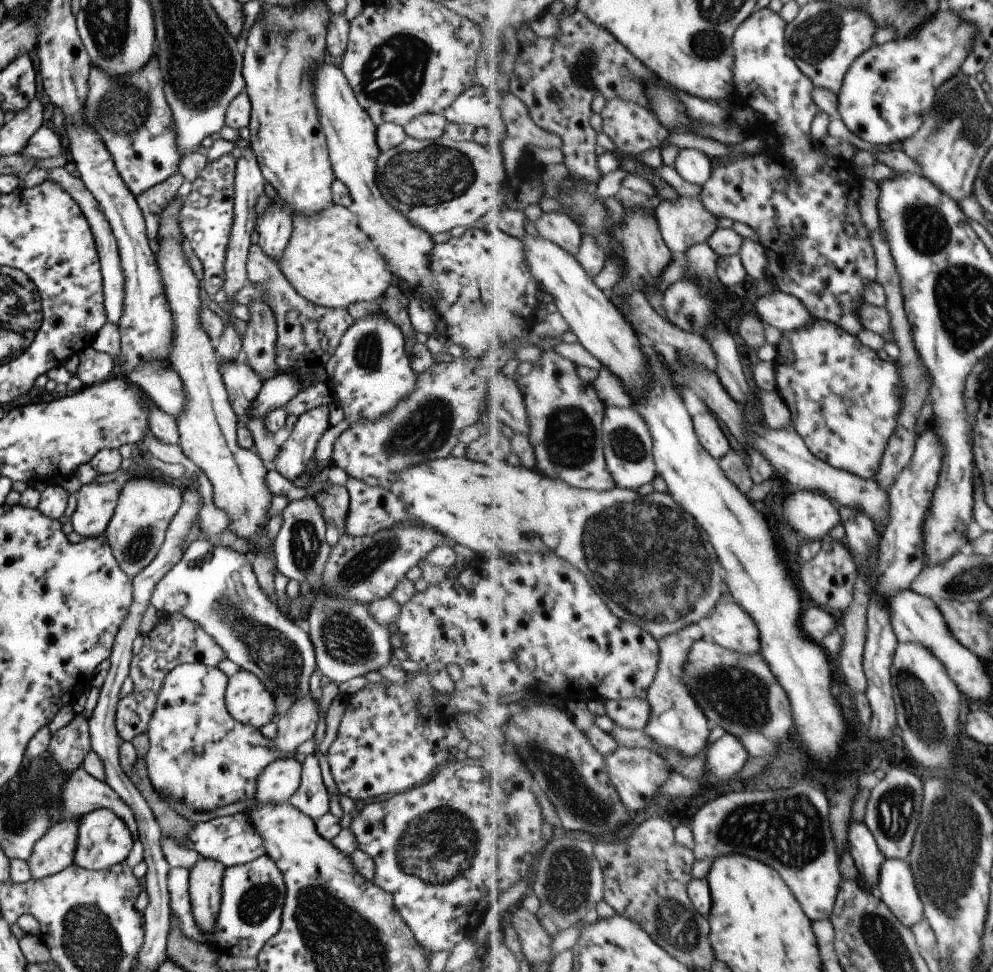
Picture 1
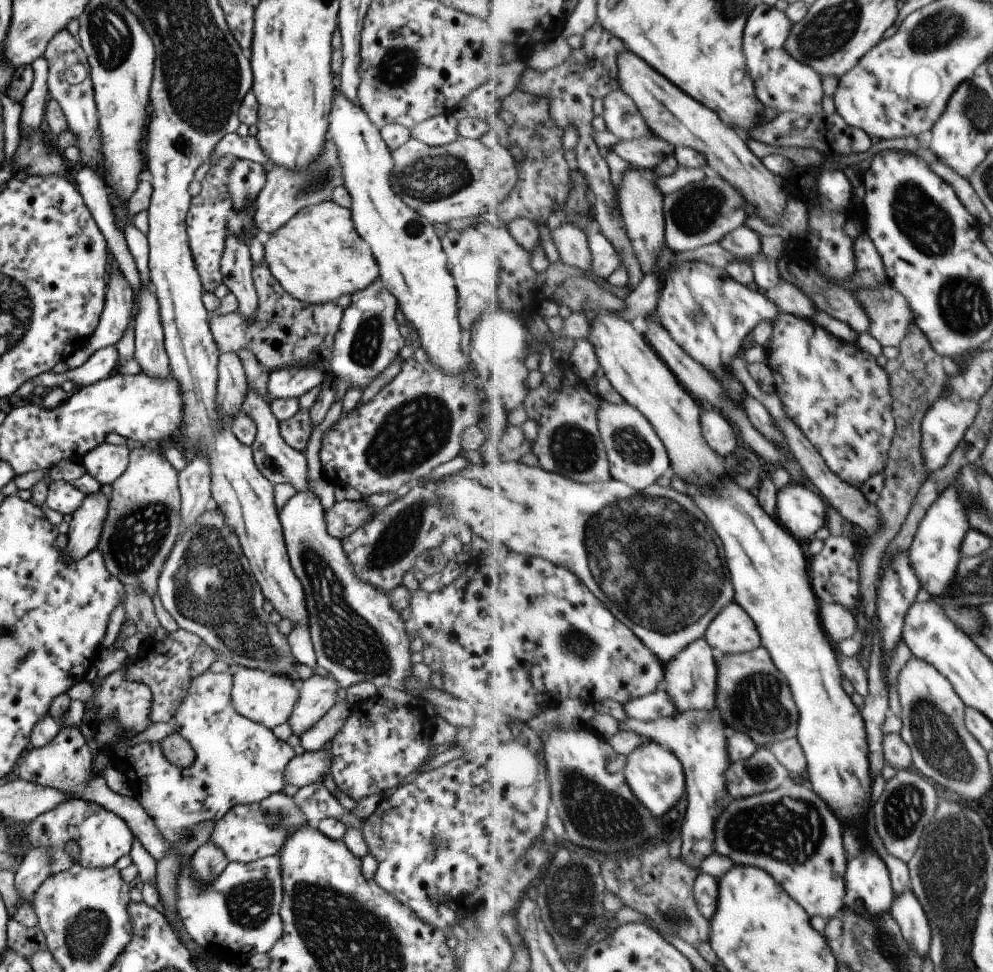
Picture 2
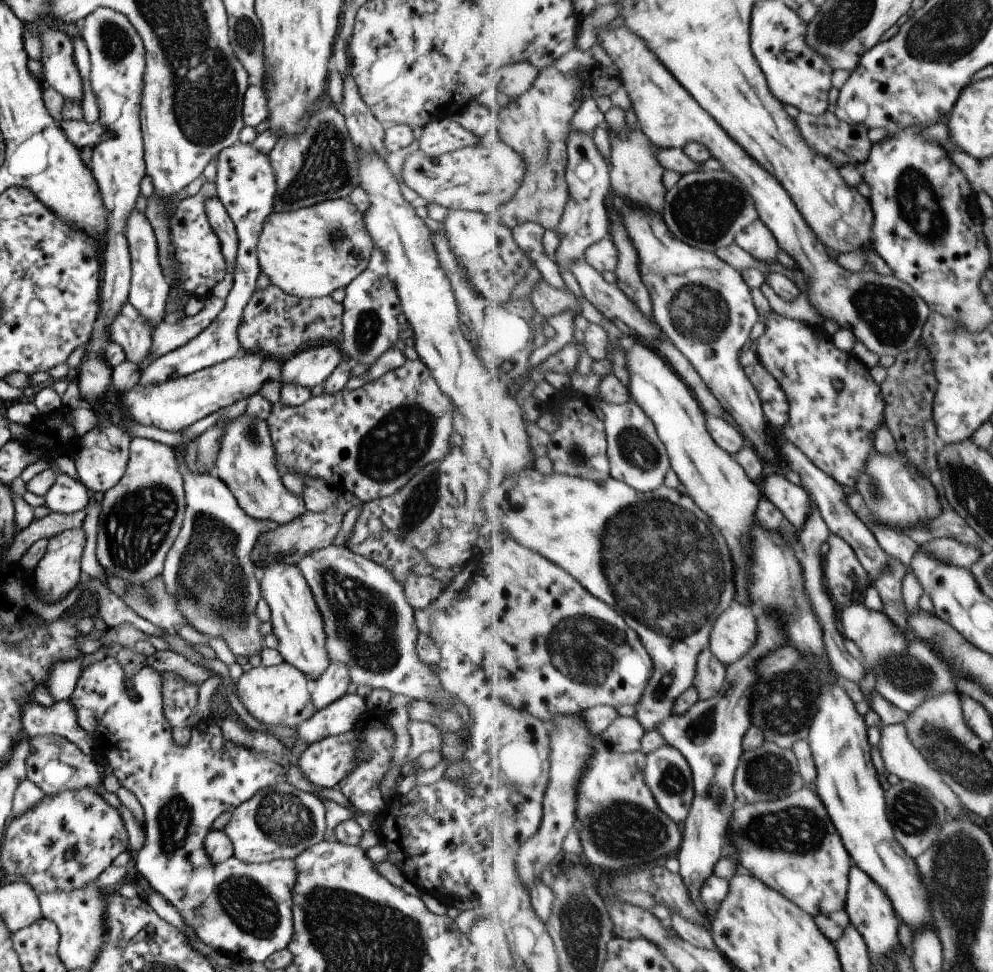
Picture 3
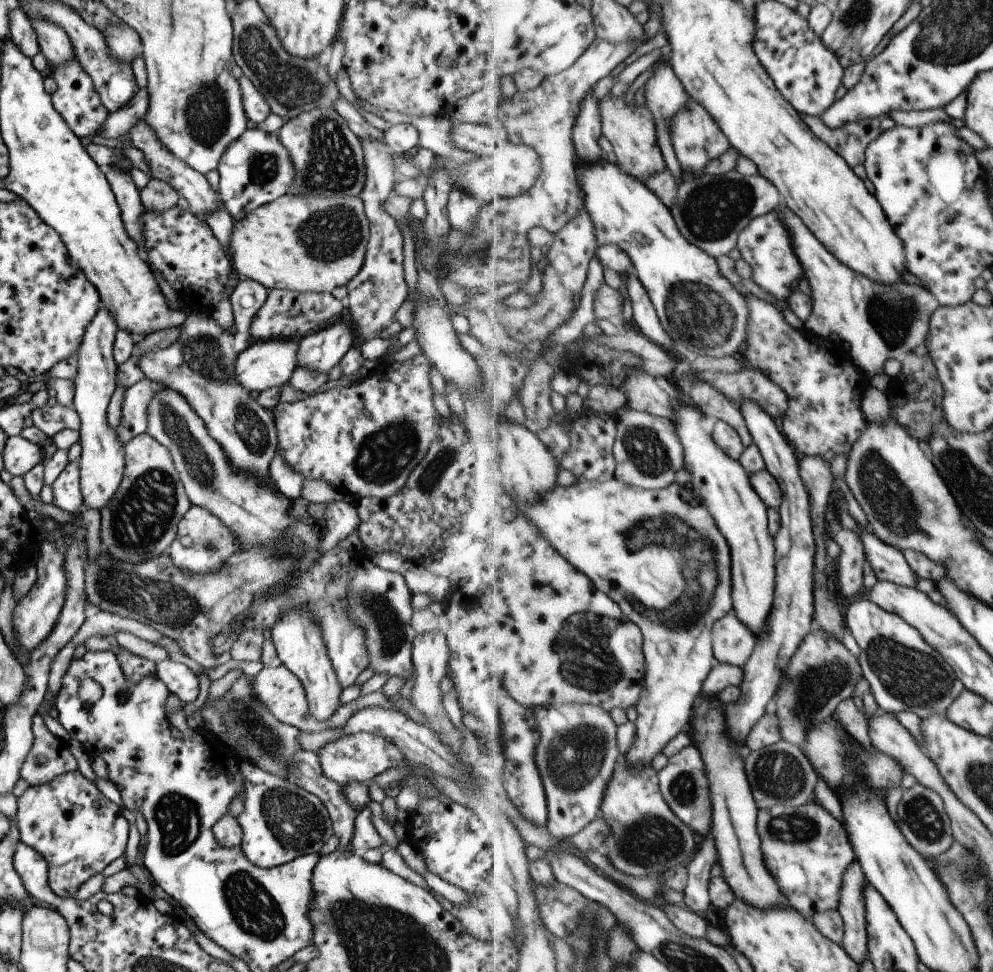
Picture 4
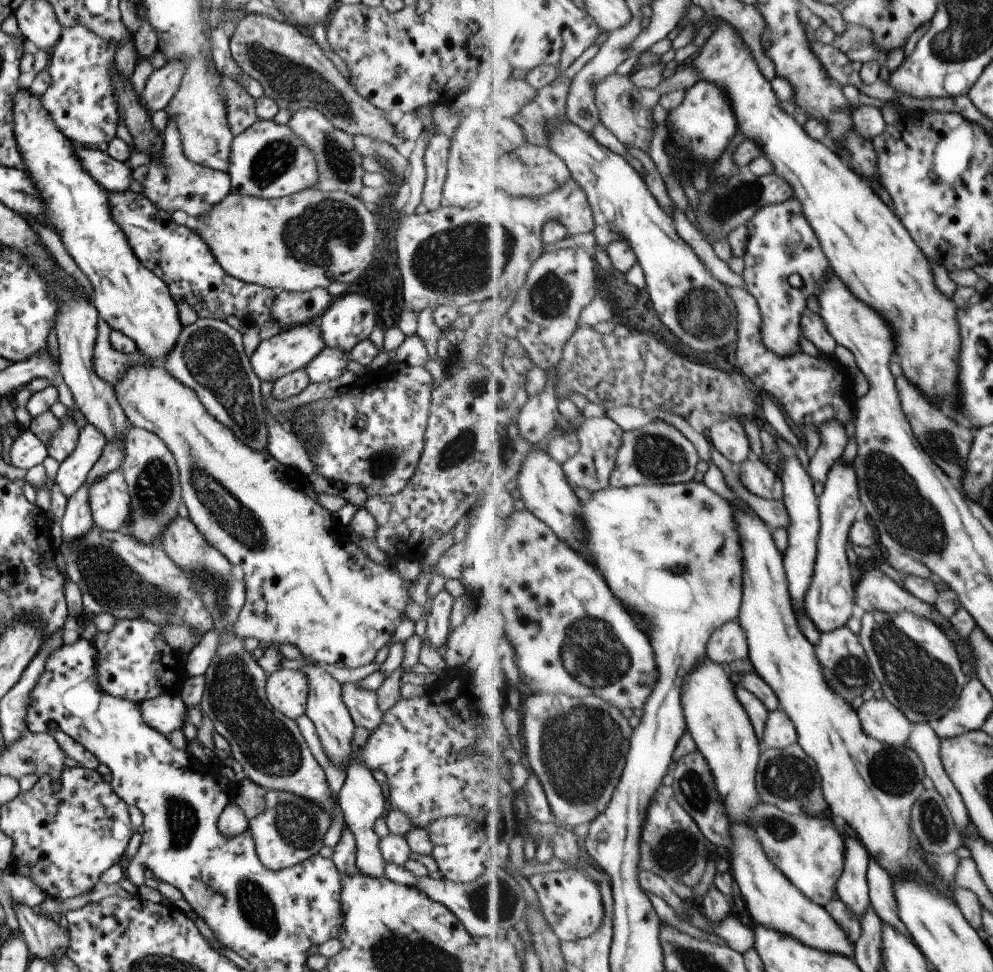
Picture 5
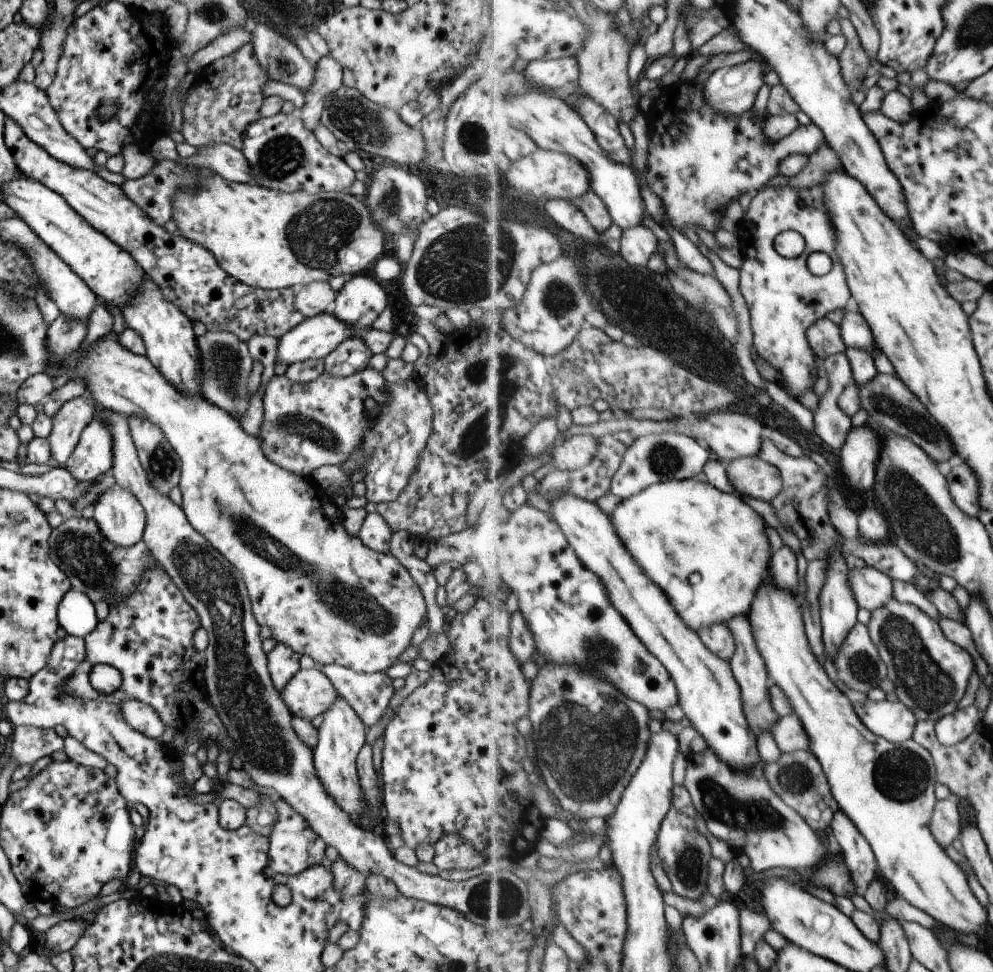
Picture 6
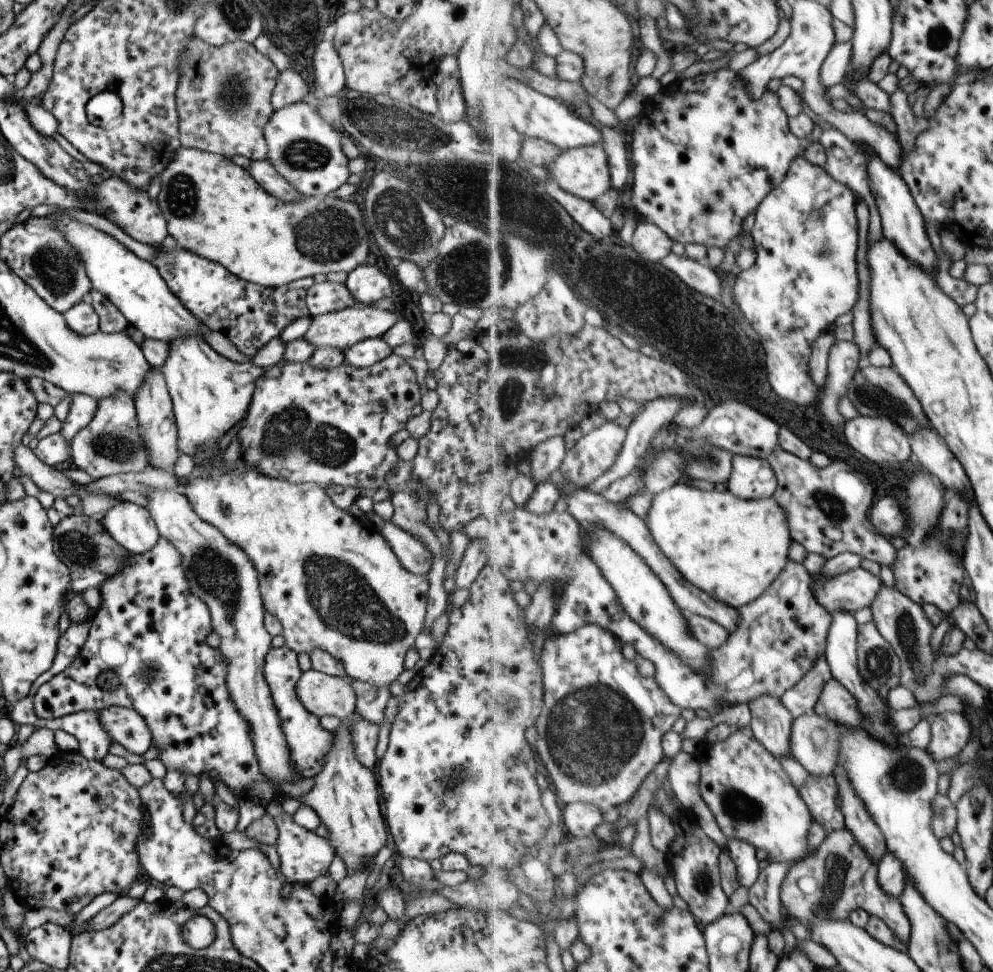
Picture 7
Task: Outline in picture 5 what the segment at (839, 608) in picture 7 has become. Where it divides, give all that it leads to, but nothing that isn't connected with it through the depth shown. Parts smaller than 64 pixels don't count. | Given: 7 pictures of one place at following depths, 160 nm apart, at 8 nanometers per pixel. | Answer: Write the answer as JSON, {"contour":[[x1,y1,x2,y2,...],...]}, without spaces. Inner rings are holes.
{"contour":[[873,565,865,567,855,588,856,604,865,611,912,611,929,619,935,610,933,605,915,597,905,587,901,588,893,578]]}

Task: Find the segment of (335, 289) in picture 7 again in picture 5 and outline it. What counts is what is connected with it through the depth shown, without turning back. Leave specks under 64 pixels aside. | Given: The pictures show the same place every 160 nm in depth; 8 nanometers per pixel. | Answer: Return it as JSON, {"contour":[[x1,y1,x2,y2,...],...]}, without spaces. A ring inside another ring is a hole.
{"contour":[[322,287,307,291,275,291,269,314,282,330,317,321,333,299]]}

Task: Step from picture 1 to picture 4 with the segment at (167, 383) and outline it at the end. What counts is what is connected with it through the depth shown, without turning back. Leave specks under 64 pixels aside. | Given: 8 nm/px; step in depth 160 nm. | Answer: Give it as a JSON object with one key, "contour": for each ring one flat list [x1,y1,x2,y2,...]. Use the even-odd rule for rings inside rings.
{"contour":[[109,166,102,167,102,170,118,204,124,229,129,238,134,240,141,258,145,260,146,253,142,241,142,228,139,223,139,215,143,208,140,203,138,188,127,171,118,171]]}

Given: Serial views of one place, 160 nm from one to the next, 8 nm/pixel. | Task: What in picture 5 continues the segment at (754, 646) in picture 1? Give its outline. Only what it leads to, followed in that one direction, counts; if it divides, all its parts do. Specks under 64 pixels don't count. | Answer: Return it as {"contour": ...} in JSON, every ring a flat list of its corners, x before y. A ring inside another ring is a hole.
{"contour":[[739,622,717,627,717,632,713,632,709,639,709,656,721,664,731,664,749,656,747,636]]}

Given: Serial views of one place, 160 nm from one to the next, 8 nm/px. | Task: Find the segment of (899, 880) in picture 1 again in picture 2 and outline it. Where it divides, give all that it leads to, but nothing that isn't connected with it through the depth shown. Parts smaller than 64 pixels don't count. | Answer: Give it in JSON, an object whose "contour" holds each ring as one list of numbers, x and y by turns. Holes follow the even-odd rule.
{"contour":[[912,890,895,894,890,914,897,920,905,940,912,945,915,952,928,956,931,949,932,929,927,914]]}

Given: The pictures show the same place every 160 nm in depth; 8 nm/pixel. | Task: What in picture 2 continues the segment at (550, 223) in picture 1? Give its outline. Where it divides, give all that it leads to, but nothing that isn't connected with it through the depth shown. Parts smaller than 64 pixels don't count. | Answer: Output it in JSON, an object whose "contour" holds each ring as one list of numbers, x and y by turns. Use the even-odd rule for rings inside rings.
{"contour":[[566,222,557,230,550,230,550,237,560,254,562,263,593,273,588,237,581,228]]}

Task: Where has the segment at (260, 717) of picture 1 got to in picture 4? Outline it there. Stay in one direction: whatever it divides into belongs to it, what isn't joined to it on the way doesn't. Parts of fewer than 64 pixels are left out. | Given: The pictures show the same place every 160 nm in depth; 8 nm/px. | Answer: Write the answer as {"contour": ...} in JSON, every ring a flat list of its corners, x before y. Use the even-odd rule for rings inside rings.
{"contour":[[274,663,264,665,258,674,252,675,252,689,256,699,266,706,266,709,279,721,298,728,301,732,319,732,331,728,332,723,316,721,308,713,305,691,301,681,285,666]]}

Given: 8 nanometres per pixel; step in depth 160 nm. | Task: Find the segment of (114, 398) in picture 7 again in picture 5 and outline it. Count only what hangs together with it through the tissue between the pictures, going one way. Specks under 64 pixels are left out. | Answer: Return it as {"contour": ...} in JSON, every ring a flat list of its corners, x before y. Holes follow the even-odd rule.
{"contour":[[87,423,83,430,79,430,73,452,59,464,54,479,54,484,57,484,65,498,73,496,87,480,89,470,96,464,105,444,105,436,91,424]]}

